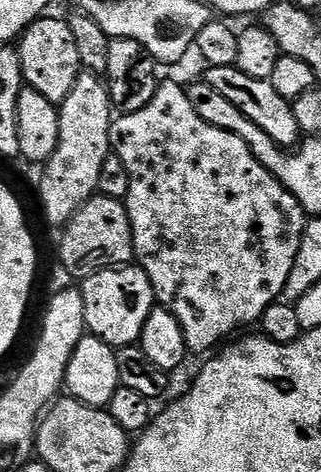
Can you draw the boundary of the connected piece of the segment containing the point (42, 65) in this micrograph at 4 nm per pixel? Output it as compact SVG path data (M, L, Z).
M40 16L38 21L23 30L17 41L17 52L26 88L37 91L37 95L45 95L49 103L58 107L62 105L65 95L73 91L73 83L79 77L81 66L73 31L69 31L66 20L58 21L51 16Z

